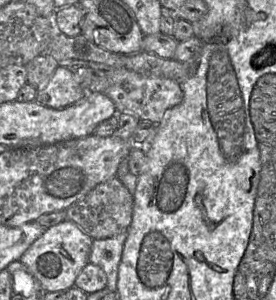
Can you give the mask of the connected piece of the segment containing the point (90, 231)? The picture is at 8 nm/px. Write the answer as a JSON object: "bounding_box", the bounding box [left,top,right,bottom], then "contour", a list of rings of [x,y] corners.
{"bounding_box":[66,176,133,240],"contour":[[[115,176],[98,184],[82,199],[71,205],[66,210],[66,216],[66,220],[76,223],[93,240],[110,238],[128,232],[133,217],[133,194]]]}

